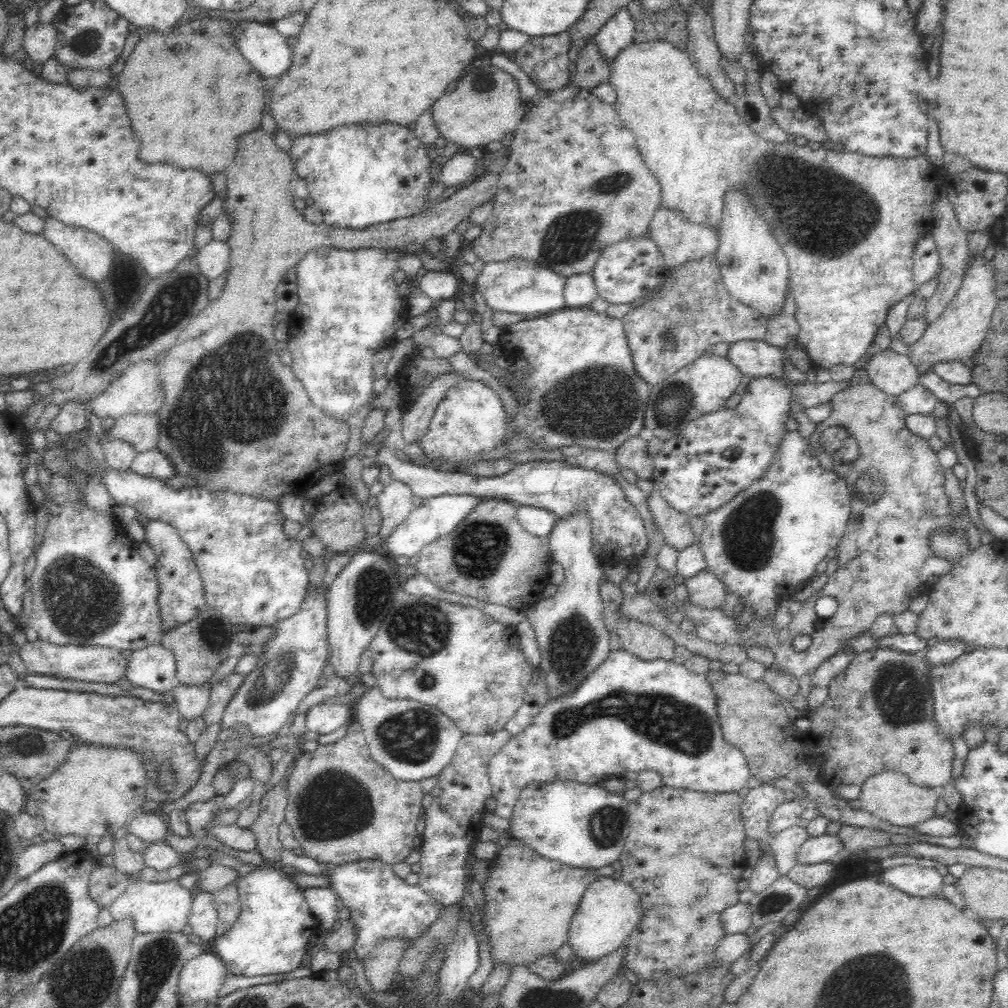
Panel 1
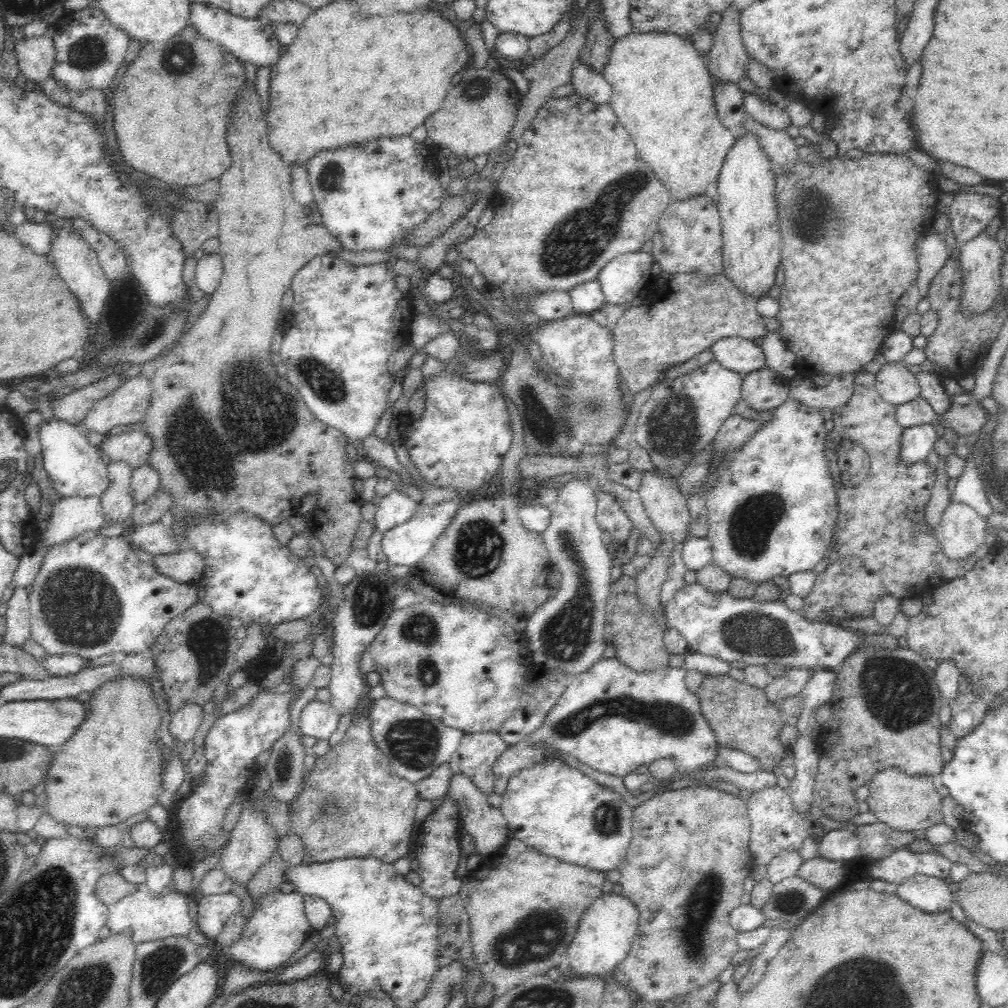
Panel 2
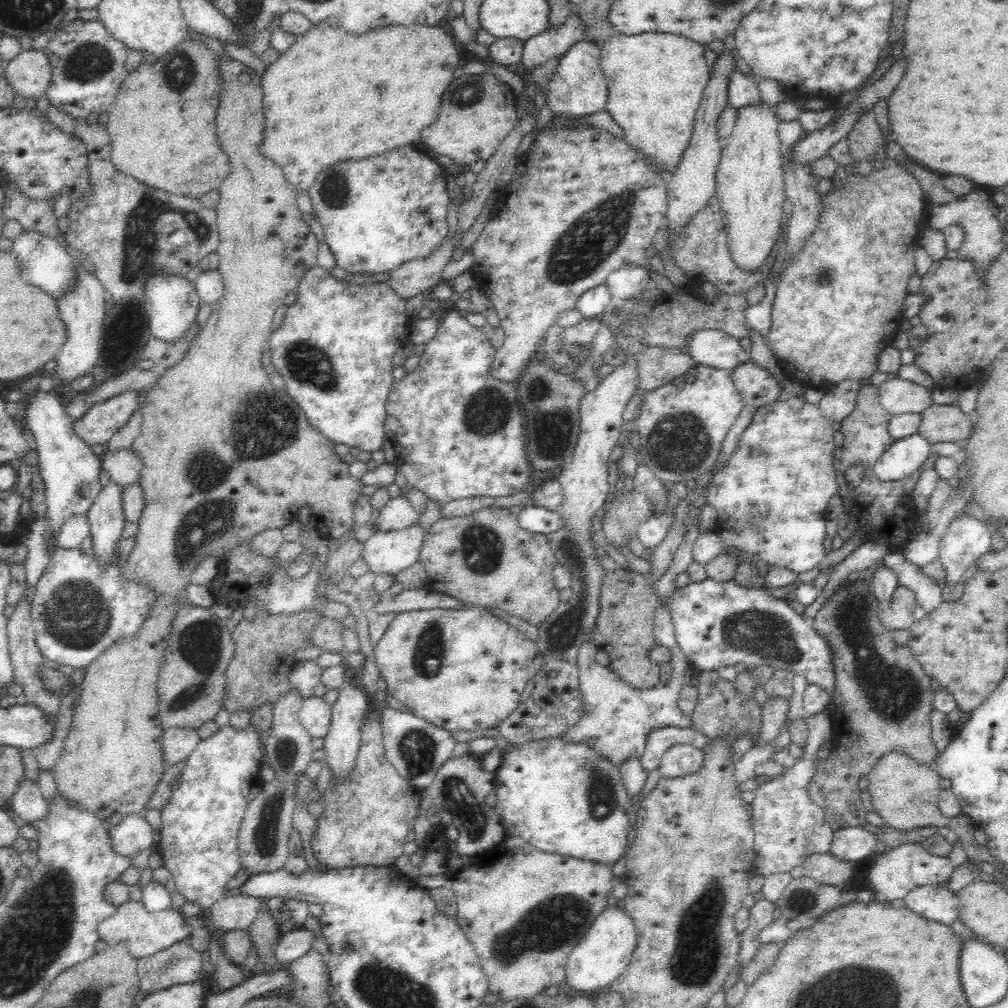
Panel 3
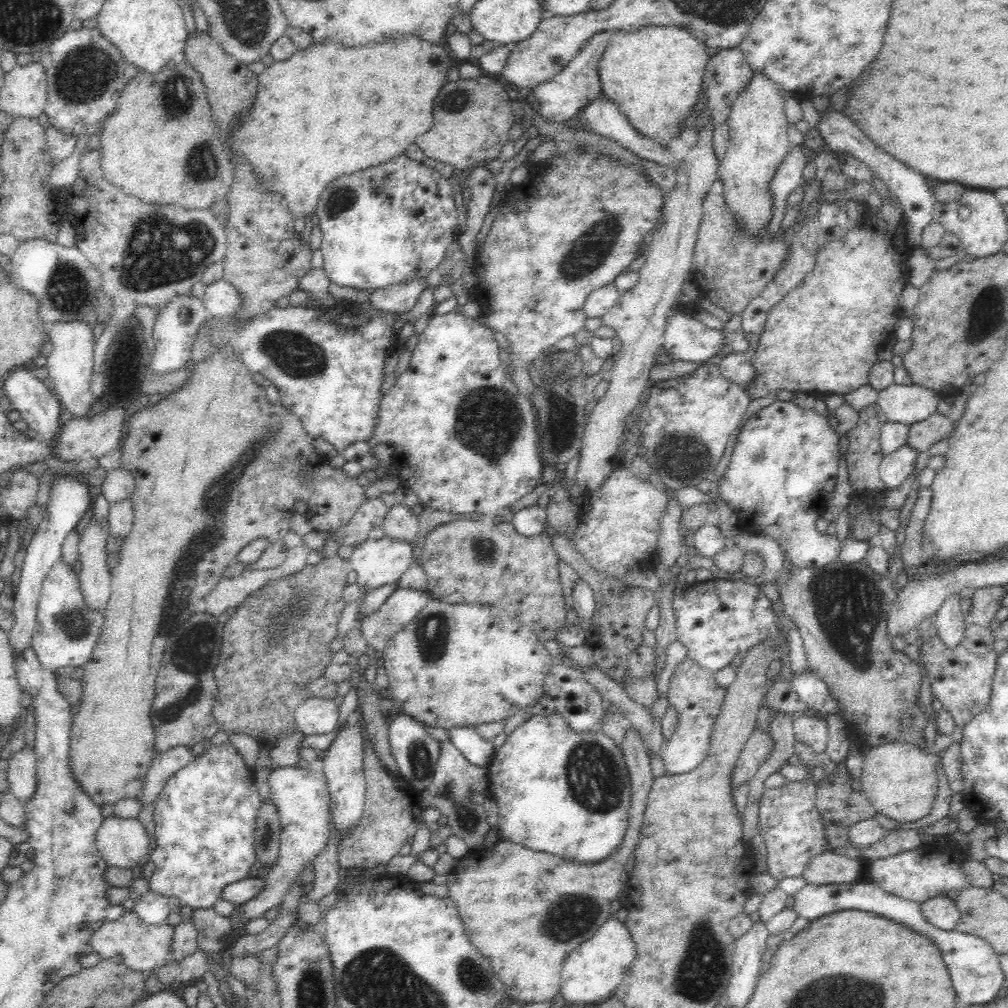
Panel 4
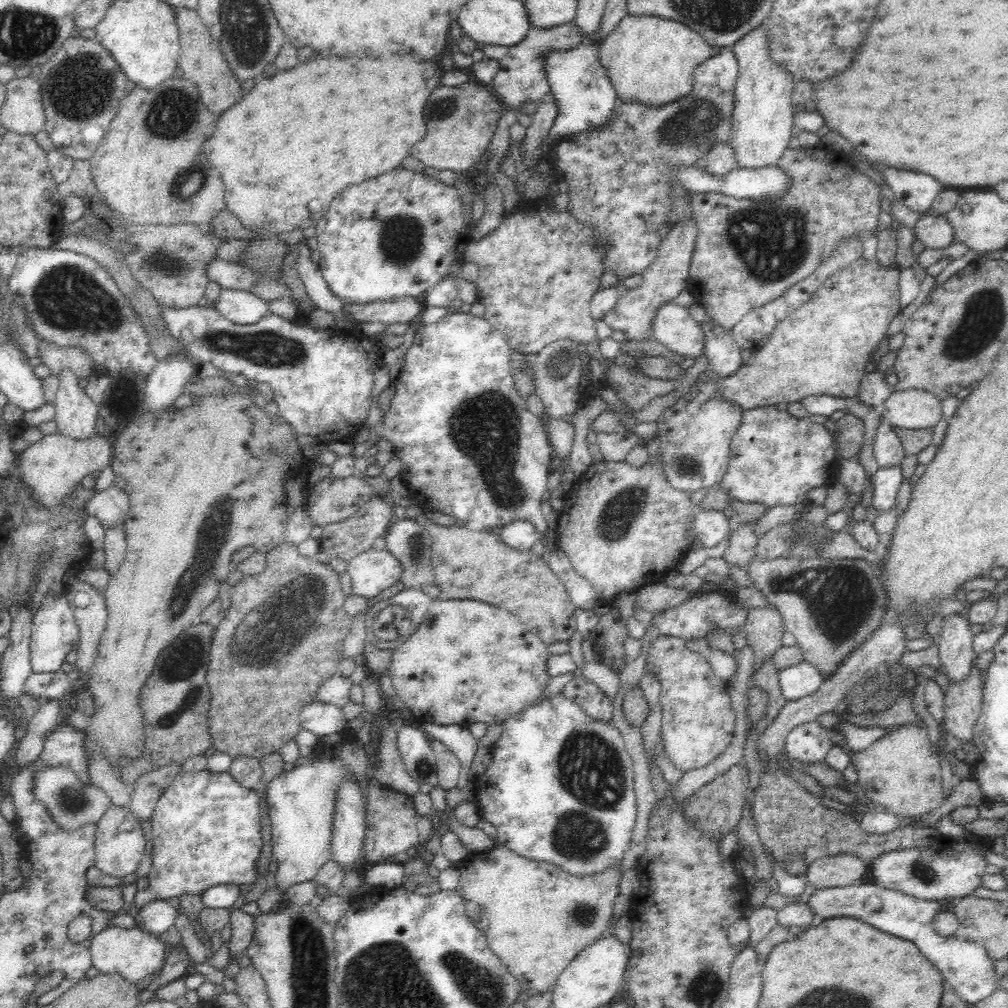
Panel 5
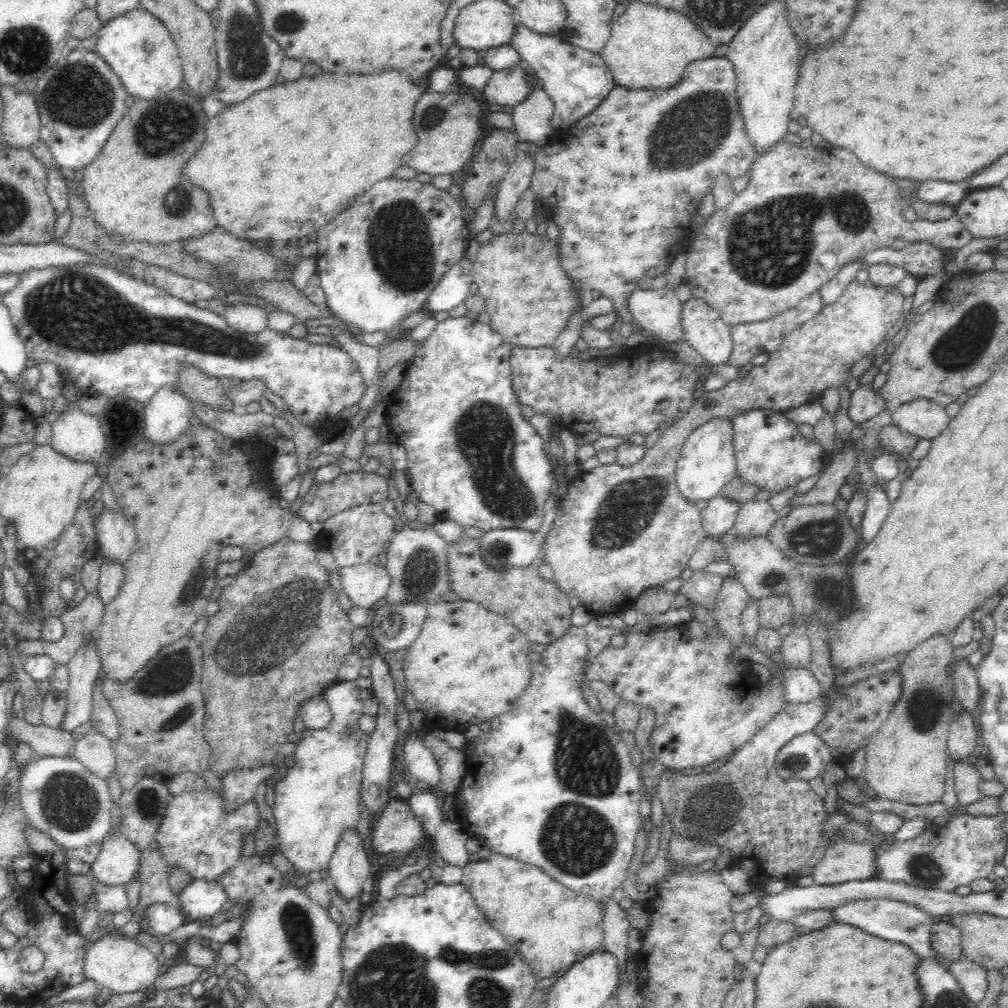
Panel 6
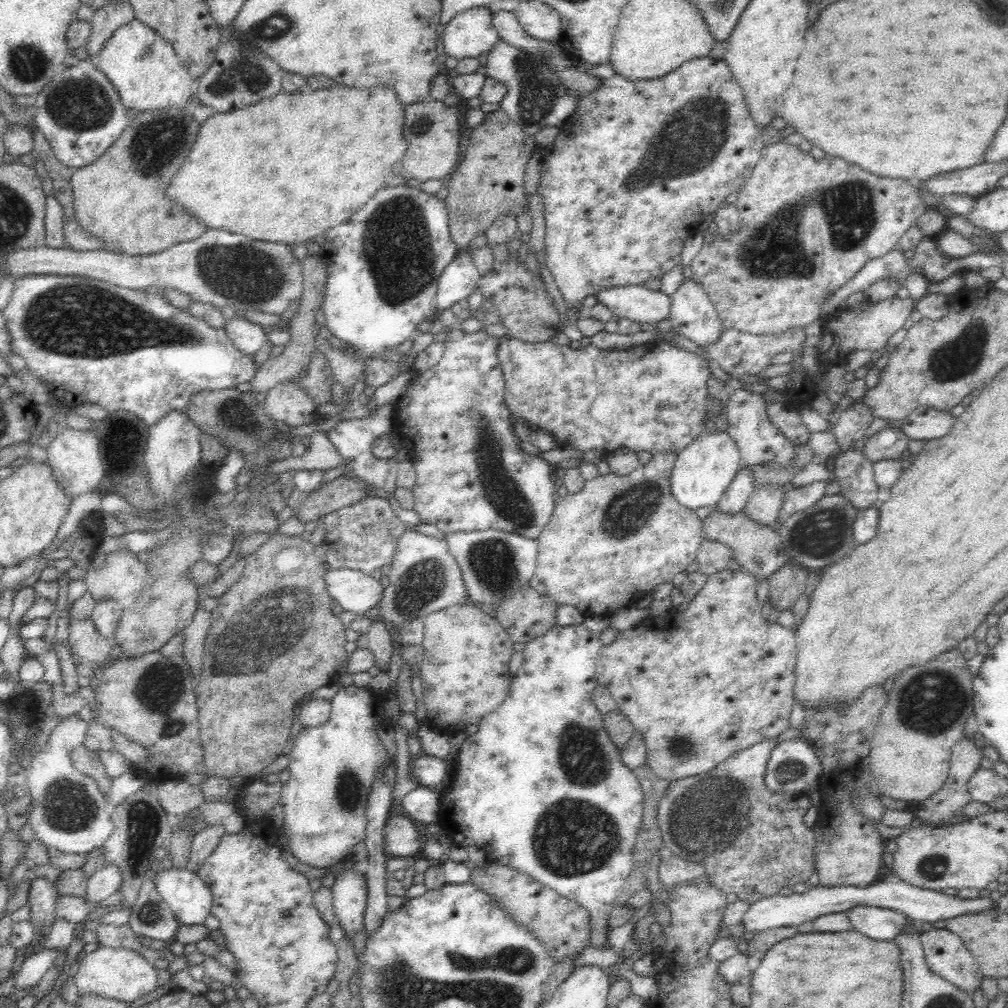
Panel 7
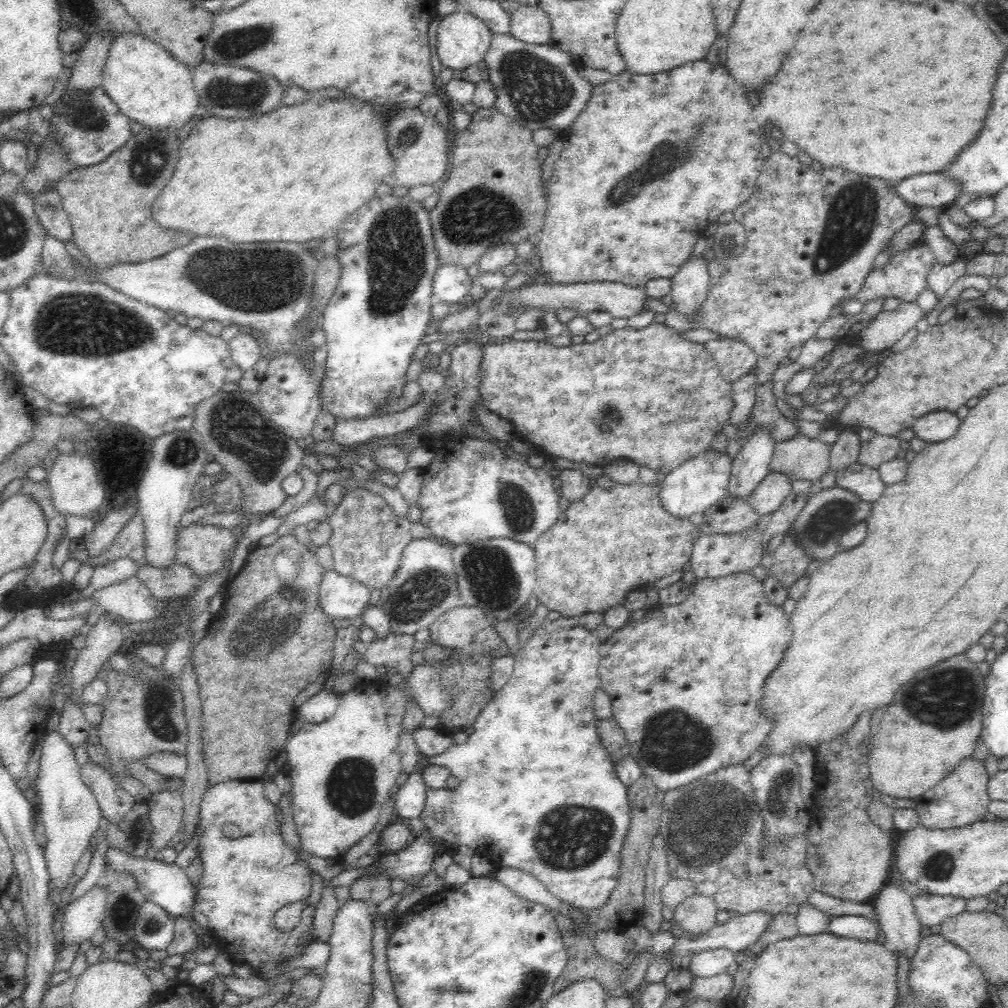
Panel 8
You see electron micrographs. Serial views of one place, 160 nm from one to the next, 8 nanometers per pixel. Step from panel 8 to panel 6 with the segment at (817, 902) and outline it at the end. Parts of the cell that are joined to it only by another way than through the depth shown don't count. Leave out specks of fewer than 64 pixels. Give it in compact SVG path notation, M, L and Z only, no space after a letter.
M860 899L838 905L832 914L836 923L848 924L872 936L906 945L921 958L936 958L930 945L930 930L937 920L918 909L914 903L892 899Z

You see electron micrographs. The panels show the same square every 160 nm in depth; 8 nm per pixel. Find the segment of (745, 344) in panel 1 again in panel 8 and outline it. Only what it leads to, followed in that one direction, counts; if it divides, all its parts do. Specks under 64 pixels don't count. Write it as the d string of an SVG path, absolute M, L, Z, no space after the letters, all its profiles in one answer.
M554 282L535 283L523 285L515 290L502 290L502 294L496 296L496 300L492 302L490 310L512 316L514 319L532 308L549 309L556 313L562 309L571 309L577 314L604 311L610 313L613 318L628 318L643 310L646 298L644 288L627 286L618 282L580 282L568 285Z

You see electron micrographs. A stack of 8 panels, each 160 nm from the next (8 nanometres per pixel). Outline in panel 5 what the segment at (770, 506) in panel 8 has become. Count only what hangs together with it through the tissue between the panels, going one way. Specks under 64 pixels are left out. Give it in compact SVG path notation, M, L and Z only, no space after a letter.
M758 520L736 522L728 536L728 546L723 559L732 566L748 566L756 554L756 545L760 536L755 532Z

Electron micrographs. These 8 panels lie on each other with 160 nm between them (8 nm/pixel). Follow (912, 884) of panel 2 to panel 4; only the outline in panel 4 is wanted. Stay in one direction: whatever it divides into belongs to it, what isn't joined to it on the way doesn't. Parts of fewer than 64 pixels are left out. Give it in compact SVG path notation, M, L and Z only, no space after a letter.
M946 894L921 902L920 910L930 924L942 930L955 930L955 926L960 920L960 911L956 903Z

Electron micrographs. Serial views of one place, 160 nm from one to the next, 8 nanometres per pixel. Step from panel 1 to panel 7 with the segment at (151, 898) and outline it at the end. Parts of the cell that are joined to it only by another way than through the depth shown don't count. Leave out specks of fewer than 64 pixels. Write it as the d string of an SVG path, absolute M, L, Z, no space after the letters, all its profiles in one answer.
M98 947L95 951L83 956L78 973L73 980L80 997L94 994L129 1004L157 988L157 972L152 962L146 961L136 951L120 947Z

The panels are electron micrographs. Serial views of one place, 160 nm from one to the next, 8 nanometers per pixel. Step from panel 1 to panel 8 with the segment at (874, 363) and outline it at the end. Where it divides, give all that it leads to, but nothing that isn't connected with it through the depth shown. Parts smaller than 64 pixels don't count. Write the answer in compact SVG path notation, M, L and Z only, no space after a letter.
M937 410L915 420L915 436L927 443L942 442L952 438L958 431L962 420L947 410Z

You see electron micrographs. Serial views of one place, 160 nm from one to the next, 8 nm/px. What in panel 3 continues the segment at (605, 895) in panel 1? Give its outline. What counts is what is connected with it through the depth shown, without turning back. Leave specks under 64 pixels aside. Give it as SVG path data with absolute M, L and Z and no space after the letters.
M605 908L590 926L584 938L572 949L565 964L563 990L572 994L588 993L596 995L610 988L611 984L630 966L631 956L636 946L636 927L624 909Z

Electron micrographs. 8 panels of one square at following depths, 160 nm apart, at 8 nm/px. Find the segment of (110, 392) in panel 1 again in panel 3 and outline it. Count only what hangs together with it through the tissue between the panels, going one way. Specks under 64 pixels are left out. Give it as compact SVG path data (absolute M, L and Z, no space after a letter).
M136 391L123 392L94 404L72 422L74 433L88 445L106 445L143 403Z

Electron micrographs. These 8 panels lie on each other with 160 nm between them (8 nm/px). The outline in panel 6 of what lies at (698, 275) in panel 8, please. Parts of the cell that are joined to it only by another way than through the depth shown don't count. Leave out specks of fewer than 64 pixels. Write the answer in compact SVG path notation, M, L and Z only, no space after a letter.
M691 296L682 304L680 322L682 323L682 341L686 341L694 347L696 352L708 361L710 366L728 361L733 350L733 341L730 334L731 325L726 324L720 318L719 312L715 308L708 305L705 300Z

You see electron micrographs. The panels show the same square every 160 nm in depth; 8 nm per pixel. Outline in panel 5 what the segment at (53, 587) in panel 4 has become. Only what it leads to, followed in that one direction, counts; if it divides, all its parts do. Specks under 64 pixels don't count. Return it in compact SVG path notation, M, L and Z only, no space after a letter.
M64 591L48 595L33 616L30 642L30 664L33 673L61 670L69 650L78 644L78 625L73 610L68 605Z

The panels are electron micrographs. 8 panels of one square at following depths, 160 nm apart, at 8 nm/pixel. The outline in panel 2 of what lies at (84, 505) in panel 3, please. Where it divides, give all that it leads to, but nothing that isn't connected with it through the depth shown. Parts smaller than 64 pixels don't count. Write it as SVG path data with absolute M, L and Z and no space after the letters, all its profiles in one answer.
M53 416L48 420L39 420L36 434L42 445L42 467L48 473L48 479L52 481L53 490L60 500L68 496L98 498L109 488L107 466L102 461L102 452L99 447L88 442L86 432L80 426Z

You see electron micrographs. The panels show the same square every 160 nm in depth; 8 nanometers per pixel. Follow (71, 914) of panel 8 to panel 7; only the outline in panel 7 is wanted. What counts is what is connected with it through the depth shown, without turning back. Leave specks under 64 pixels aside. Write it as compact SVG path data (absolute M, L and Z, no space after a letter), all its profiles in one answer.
M116 865L98 866L95 872L89 876L84 903L86 905L97 906L105 901L109 896L118 891L120 884L120 871Z

